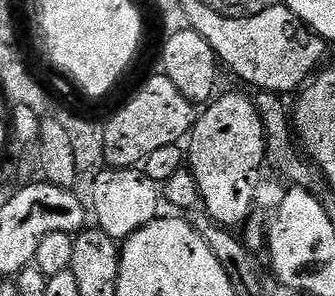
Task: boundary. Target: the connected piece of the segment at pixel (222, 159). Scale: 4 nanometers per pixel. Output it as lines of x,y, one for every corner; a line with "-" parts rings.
222,94
207,103
203,107
204,115
195,119
186,142
186,166
198,184
202,209
220,226
237,228
236,226
242,226
249,219
248,212
256,198
256,189
260,186
256,173
259,172
260,166
262,168
265,165
267,140
264,138
263,122
255,101
244,94

